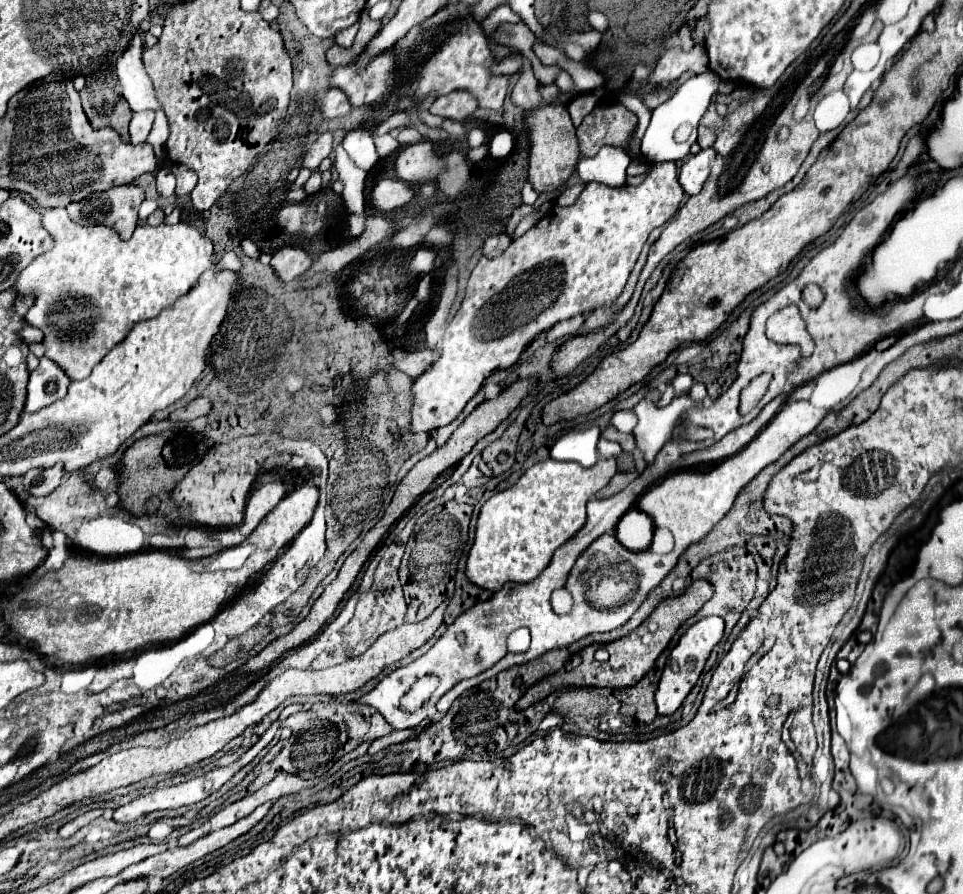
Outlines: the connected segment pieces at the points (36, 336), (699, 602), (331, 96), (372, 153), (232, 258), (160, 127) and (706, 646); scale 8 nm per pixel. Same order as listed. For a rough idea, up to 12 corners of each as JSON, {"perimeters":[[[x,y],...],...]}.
{"perimeters":[[[32,326],[18,330],[20,340],[26,344],[42,342],[42,332]],[[696,580],[584,666],[582,684],[626,688],[652,670],[676,630],[710,598]],[[326,90],[324,120],[346,116],[352,106],[342,90]],[[352,130],[342,146],[358,168],[378,162],[370,130]],[[228,252],[215,265],[215,270],[237,272],[242,266],[240,256]],[[162,110],[156,120],[148,142],[156,156],[164,158],[164,142],[168,138],[168,122]],[[702,618],[670,652],[656,690],[660,716],[680,708],[724,636]]]}

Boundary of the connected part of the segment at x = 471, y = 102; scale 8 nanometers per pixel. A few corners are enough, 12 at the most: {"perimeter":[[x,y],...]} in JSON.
{"perimeter":[[468,90],[442,94],[430,114],[466,120],[478,108]]}

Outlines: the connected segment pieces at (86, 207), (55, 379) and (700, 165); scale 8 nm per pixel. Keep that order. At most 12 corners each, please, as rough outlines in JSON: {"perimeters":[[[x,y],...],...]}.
{"perimeters":[[[114,186],[68,214],[82,226],[110,226],[128,240],[138,224],[142,188]],[[48,358],[30,372],[24,412],[60,400],[70,380]],[[714,148],[700,150],[680,166],[680,186],[688,196],[702,190],[716,158]]]}

